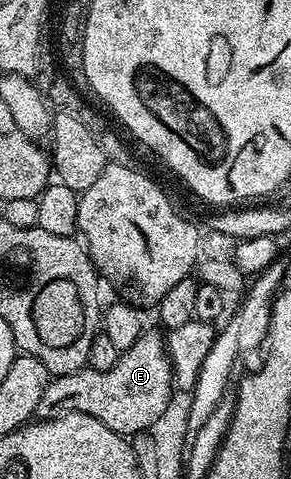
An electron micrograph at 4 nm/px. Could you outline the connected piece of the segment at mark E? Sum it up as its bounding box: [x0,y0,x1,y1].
[36,332,175,439]

